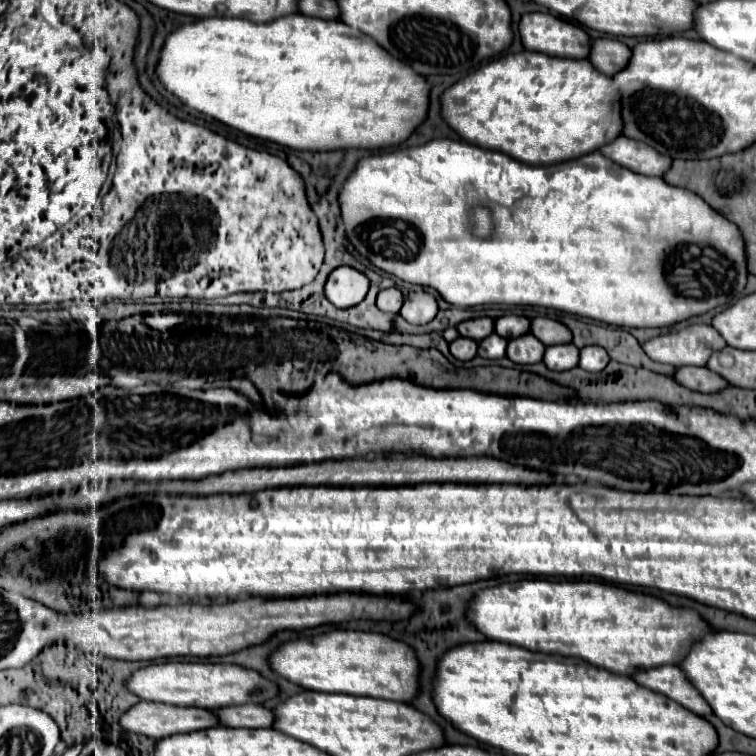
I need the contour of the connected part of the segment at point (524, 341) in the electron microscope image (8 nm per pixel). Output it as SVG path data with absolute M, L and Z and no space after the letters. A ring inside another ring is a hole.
M526 333L522 337L508 341L506 357L514 363L528 365L528 363L540 363L544 357L544 351L546 351L546 347L532 333Z

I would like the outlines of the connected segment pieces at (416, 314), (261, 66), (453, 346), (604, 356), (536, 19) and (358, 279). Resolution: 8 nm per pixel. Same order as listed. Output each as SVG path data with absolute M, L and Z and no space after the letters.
M412 291L400 309L400 315L414 325L430 323L436 317L436 313L438 313L438 303L426 291Z
M288 15L272 23L210 17L178 27L168 35L156 73L164 87L188 107L206 113L246 135L298 151L382 149L406 141L426 119L430 85L400 59L388 55L372 37L342 21Z
M458 337L456 341L450 343L450 353L452 353L456 359L460 359L460 361L470 361L470 359L474 359L474 357L476 357L476 349L478 349L476 341L466 339L466 337Z
M598 345L580 349L580 363L578 363L578 365L580 365L584 371L598 373L598 371L602 371L602 369L608 365L608 361L610 361L608 353L606 353L602 347L598 347Z
M526 13L520 21L520 35L528 51L572 59L590 55L590 35L582 27L550 13Z
M342 265L334 269L326 281L326 297L330 303L334 303L340 309L348 309L352 305L358 305L370 287L370 279L360 273L354 267Z

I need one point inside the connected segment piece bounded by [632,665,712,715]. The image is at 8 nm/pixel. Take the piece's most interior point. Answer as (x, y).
(669, 680)

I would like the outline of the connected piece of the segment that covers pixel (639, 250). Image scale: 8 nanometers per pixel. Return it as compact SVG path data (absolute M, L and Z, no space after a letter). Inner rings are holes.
M434 139L420 147L408 147L408 149L398 149L392 153L360 159L358 167L342 187L340 209L342 209L342 223L346 237L362 257L366 257L378 269L396 275L406 283L416 283L436 289L448 303L458 307L474 307L484 303L538 305L538 307L550 307L564 313L572 313L578 317L596 319L616 327L670 327L694 315L702 315L716 307L734 303L744 295L744 287L748 281L744 237L732 221L728 221L712 207L708 207L708 203L700 199L696 193L682 187L672 187L664 183L662 177L638 175L620 165L616 165L614 171L612 159L604 157L600 151L548 167L532 167L500 151L482 149L464 141ZM474 205L482 205L488 207L488 211L492 211L492 223L496 223L496 235L492 237L472 235L472 227L468 227L468 213Z

